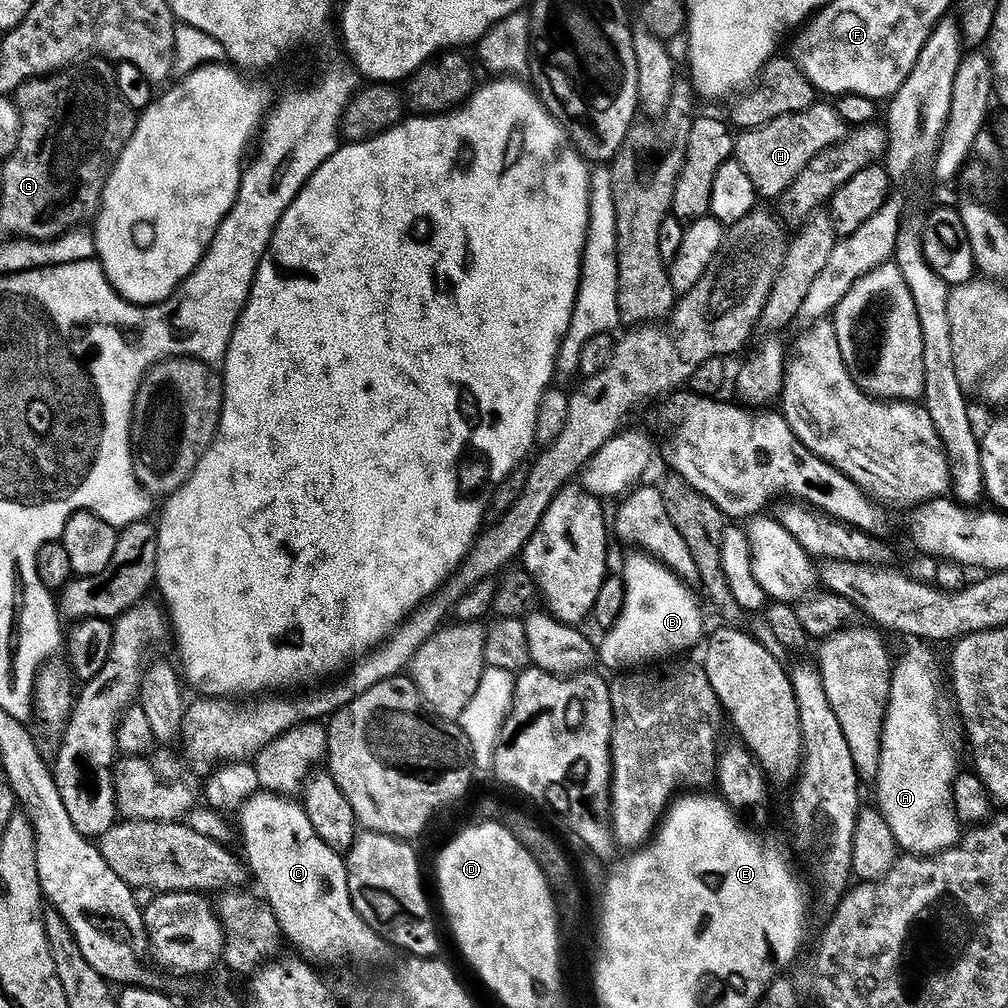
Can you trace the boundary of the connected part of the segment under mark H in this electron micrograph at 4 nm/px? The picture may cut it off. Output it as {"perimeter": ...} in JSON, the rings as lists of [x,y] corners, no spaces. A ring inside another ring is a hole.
{"perimeter":[[[817,102],[801,112],[774,118],[774,122],[760,128],[741,131],[735,137],[734,159],[750,174],[750,180],[763,199],[764,196],[768,200],[775,196],[777,199],[783,197],[784,191],[795,182],[798,174],[802,174],[802,170],[806,170],[806,166],[810,166],[822,150],[834,146],[845,135],[846,123],[835,107],[831,103]]]}

